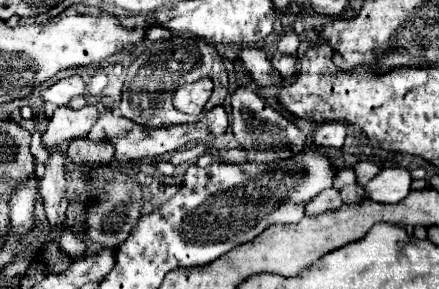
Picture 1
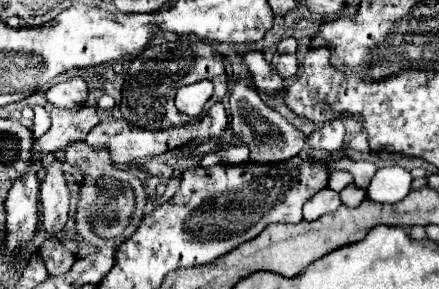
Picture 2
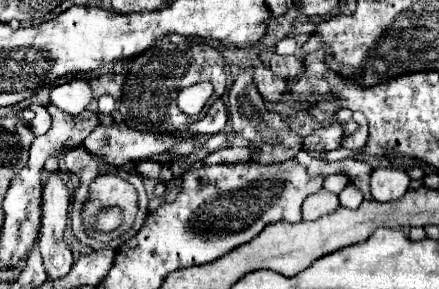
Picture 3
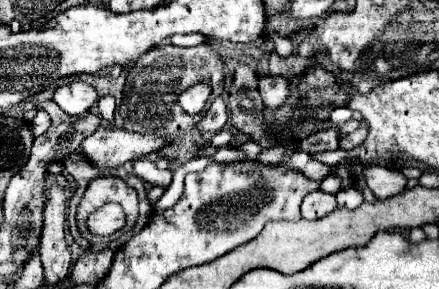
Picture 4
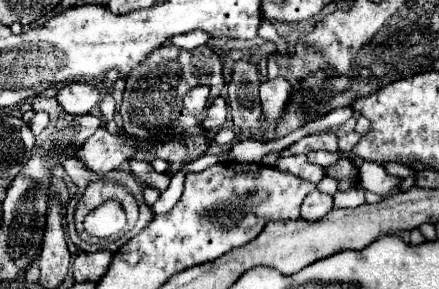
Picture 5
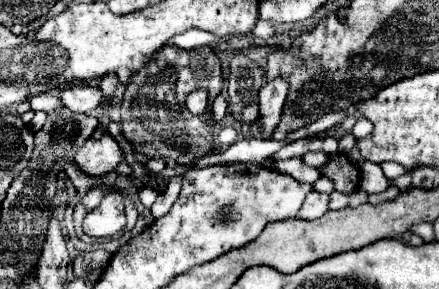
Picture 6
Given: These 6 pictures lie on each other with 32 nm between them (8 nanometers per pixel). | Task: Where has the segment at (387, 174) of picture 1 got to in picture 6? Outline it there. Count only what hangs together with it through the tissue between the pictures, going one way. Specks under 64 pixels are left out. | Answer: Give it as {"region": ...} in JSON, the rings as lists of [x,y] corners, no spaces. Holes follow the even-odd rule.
{"region":[[[364,162],[360,166],[360,188],[368,194],[380,194],[390,186],[390,180],[382,174],[378,164]]]}

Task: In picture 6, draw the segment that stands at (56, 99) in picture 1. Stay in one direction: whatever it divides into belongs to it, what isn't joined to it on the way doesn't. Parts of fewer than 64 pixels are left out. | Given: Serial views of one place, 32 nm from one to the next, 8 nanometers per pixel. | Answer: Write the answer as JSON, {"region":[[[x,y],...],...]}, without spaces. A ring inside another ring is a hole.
{"region":[[[70,84],[60,96],[60,100],[66,104],[66,108],[74,112],[90,112],[96,110],[104,96],[98,86],[88,86],[88,84]]]}

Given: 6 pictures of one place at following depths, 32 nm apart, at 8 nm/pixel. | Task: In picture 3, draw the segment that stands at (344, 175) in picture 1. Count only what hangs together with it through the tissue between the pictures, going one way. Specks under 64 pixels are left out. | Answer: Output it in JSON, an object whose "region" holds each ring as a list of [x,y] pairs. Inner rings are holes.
{"region":[[[332,174],[332,176],[326,176],[322,188],[324,188],[324,190],[330,190],[330,192],[334,192],[334,194],[338,194],[338,192],[346,186],[346,182],[350,182],[348,176],[344,176],[344,174]]]}

